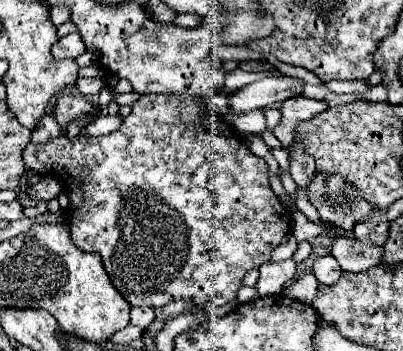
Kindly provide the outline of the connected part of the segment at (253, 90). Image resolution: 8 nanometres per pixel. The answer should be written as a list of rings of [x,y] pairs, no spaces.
[[[268,76],[232,92],[230,106],[236,114],[246,114],[250,110],[264,108],[292,96],[300,96],[302,88],[304,88],[304,82],[298,78]]]

